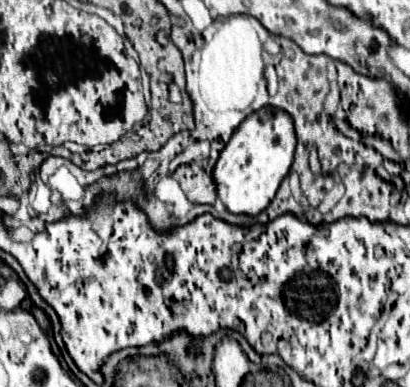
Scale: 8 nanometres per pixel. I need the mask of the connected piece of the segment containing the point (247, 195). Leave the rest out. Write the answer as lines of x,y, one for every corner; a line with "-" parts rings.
265,107
251,113
233,133
231,141
219,155
213,169
213,179
219,189
219,199
231,213
261,213
275,197
279,185
287,177
297,145
293,117
283,109

